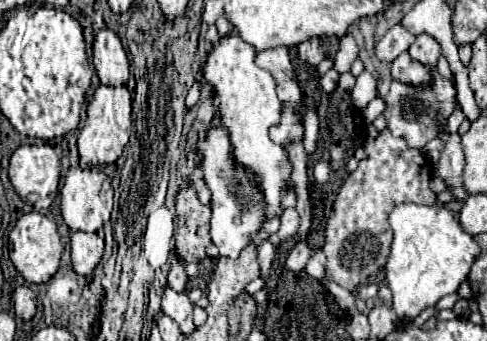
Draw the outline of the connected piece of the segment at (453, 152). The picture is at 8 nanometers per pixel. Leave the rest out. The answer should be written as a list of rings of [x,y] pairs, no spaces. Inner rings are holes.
[[[445,131],[439,133],[439,137],[445,139],[445,149],[441,153],[441,159],[437,163],[437,175],[449,185],[449,189],[453,191],[453,195],[457,197],[457,201],[461,201],[463,197],[467,197],[465,189],[463,189],[463,151],[461,151],[461,137],[459,135],[445,135]]]

